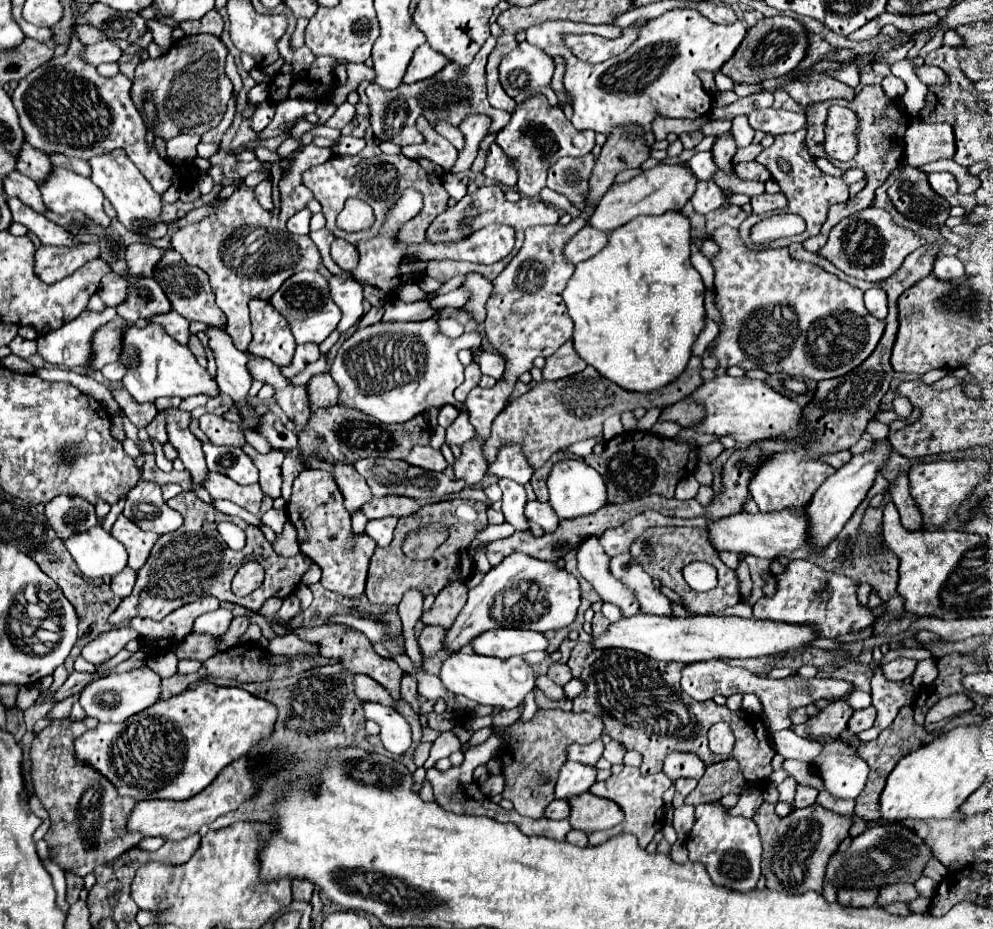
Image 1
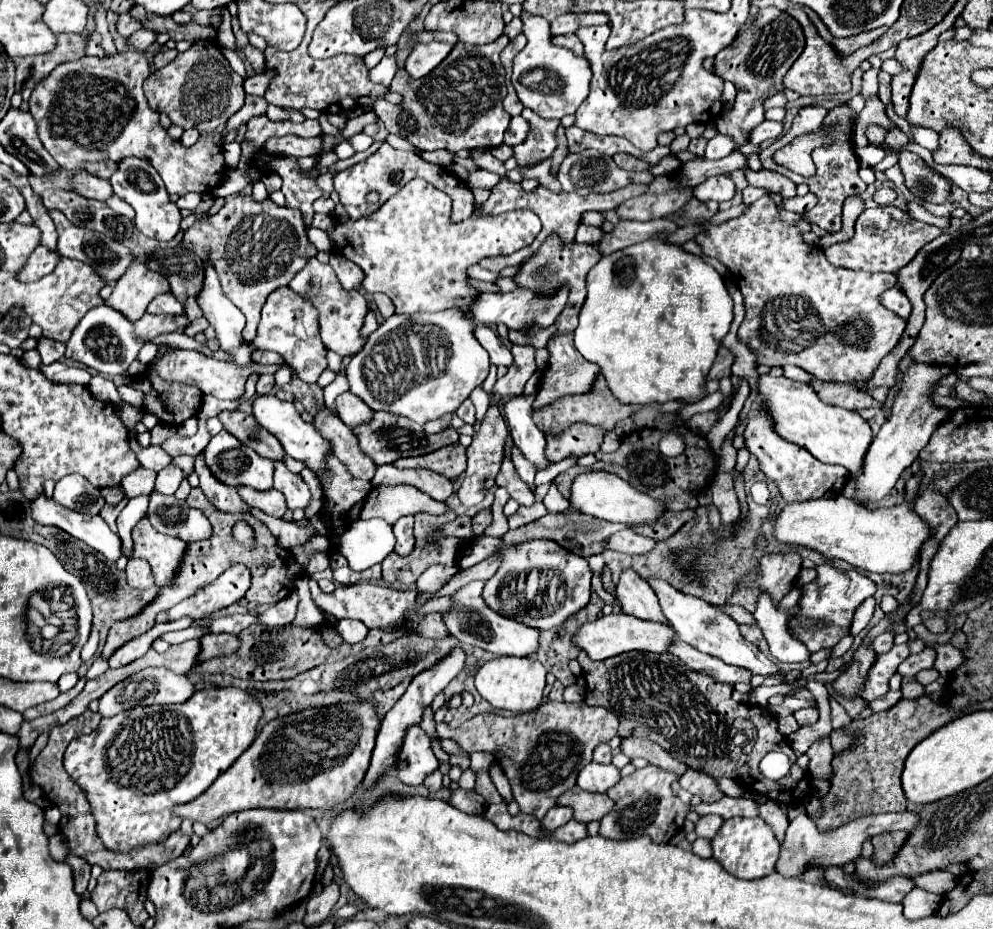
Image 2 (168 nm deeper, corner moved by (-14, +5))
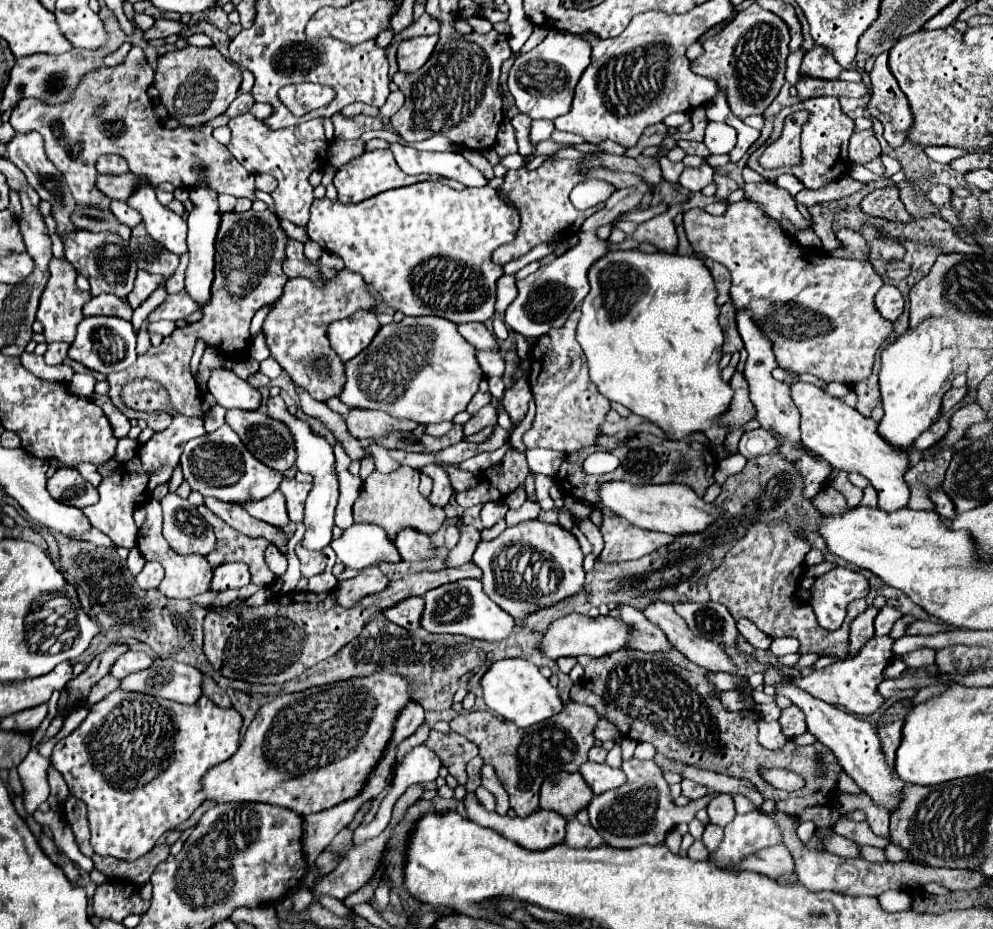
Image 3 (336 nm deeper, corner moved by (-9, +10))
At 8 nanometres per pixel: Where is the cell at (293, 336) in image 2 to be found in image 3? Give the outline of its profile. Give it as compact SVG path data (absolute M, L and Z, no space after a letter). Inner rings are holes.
M340 270L334 278L328 278L322 288L318 288L308 278L294 278L286 282L284 294L274 304L262 330L266 334L266 344L272 358L290 374L290 378L310 392L312 398L326 402L340 396L346 384L344 362L330 348L328 326L336 320L348 318L358 310L372 310L376 298L368 290L362 276L350 270Z

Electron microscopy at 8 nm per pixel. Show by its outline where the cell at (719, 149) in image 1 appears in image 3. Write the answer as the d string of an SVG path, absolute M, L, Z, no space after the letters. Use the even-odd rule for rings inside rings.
M758 4L736 14L722 30L702 42L704 54L690 62L690 70L712 78L720 90L726 92L730 110L742 120L746 116L762 114L778 96L784 84L790 32L788 26L774 12L762 10Z

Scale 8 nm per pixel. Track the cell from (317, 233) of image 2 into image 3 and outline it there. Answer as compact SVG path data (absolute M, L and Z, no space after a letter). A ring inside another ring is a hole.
M280 220L280 228L284 228L286 236L290 236L290 238L296 238L296 240L300 240L300 242L308 242L306 228L298 228L298 226L294 226L292 222L286 222L286 220Z

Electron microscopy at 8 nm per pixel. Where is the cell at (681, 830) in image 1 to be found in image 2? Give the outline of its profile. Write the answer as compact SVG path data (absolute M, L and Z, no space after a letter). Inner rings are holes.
M701 815L699 821L695 823L695 833L699 837L711 839L711 835L715 835L715 831L721 827L723 819L719 815Z

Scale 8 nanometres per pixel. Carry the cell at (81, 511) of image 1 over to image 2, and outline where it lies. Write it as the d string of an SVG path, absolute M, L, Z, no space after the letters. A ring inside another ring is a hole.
M67 475L61 481L57 481L53 499L55 503L67 509L87 515L97 515L105 505L101 491L91 483L87 483L87 479L83 479L81 475Z

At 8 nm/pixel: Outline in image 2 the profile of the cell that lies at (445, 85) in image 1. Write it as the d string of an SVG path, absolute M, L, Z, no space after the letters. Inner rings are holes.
M501 35L497 41L487 43L483 47L467 47L457 43L455 49L451 51L451 55L447 55L447 59L435 67L435 71L431 71L431 75L425 75L423 79L411 79L407 75L405 69L399 69L397 75L391 81L391 91L401 93L403 101L399 105L393 105L385 99L375 103L375 113L377 117L385 123L387 131L393 135L399 135L403 139L407 139L411 145L415 145L421 151L435 151L435 149L449 149L453 153L461 151L461 149L491 149L503 143L503 133L509 127L511 115L503 109L503 99L507 95L505 89L505 71L501 67L499 61L499 53L503 51L503 47L509 43L507 35Z

